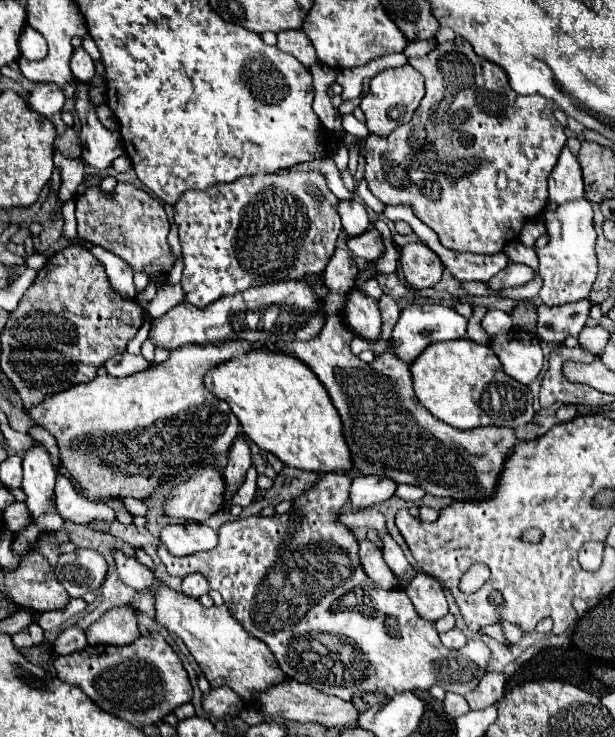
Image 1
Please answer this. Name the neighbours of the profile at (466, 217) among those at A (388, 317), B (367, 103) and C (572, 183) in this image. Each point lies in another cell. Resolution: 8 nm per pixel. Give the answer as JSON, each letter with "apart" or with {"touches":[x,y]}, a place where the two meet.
{"A":"apart","B":{"touches":[413,111]},"C":{"touches":[552,172]}}

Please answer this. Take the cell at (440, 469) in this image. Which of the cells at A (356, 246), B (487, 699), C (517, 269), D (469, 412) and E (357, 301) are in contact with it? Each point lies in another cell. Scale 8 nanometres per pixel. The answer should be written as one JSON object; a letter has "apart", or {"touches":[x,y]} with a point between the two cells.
{"A":"apart","B":"apart","C":"apart","D":{"touches":[454,426]},"E":{"touches":[345,325]}}

